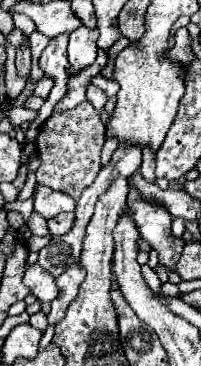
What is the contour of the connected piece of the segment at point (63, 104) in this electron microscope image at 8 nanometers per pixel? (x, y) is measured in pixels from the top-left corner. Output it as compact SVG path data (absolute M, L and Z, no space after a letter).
M98 50L96 62L90 68L84 68L80 74L76 74L68 80L68 96L64 96L64 100L60 100L60 104L54 106L54 112L60 114L68 108L76 108L76 104L84 102L86 100L86 88L90 86L90 80L100 74L104 64L106 64L106 52Z

